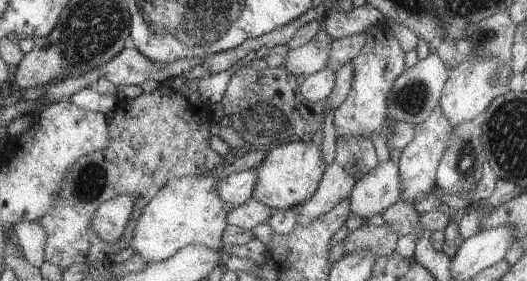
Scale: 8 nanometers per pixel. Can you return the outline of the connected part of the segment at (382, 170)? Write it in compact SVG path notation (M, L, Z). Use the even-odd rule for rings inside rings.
M392 159L378 161L376 169L356 181L348 196L354 214L367 222L373 215L385 212L401 200L404 185L400 166Z

